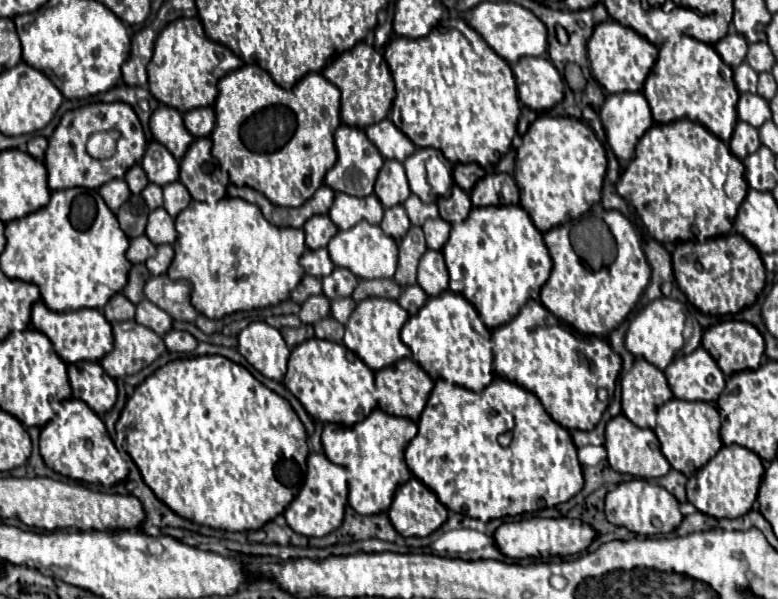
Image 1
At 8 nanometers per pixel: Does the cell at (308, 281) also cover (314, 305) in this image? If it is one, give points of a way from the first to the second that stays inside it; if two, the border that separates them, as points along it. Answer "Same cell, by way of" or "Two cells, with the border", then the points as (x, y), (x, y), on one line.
Two cells, with the border (301, 305), (303, 302), (305, 302), (305, 300), (307, 300), (307, 298), (309, 298), (309, 296), (319, 295), (322, 293)

